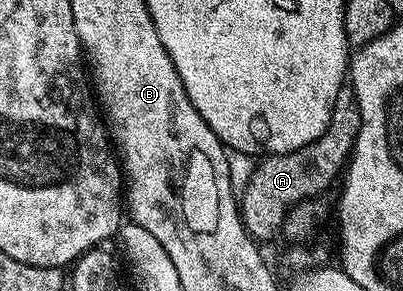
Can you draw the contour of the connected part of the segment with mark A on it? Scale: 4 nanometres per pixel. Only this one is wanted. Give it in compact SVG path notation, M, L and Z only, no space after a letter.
M343 87L335 99L335 107L331 111L331 119L327 123L327 131L319 135L307 147L299 147L299 151L290 153L274 153L264 158L265 162L258 164L253 175L245 185L239 197L241 221L250 237L273 237L282 232L285 216L289 209L299 202L312 197L320 198L321 193L333 180L342 176L353 155L353 144L359 135L359 107L357 96L352 88Z

